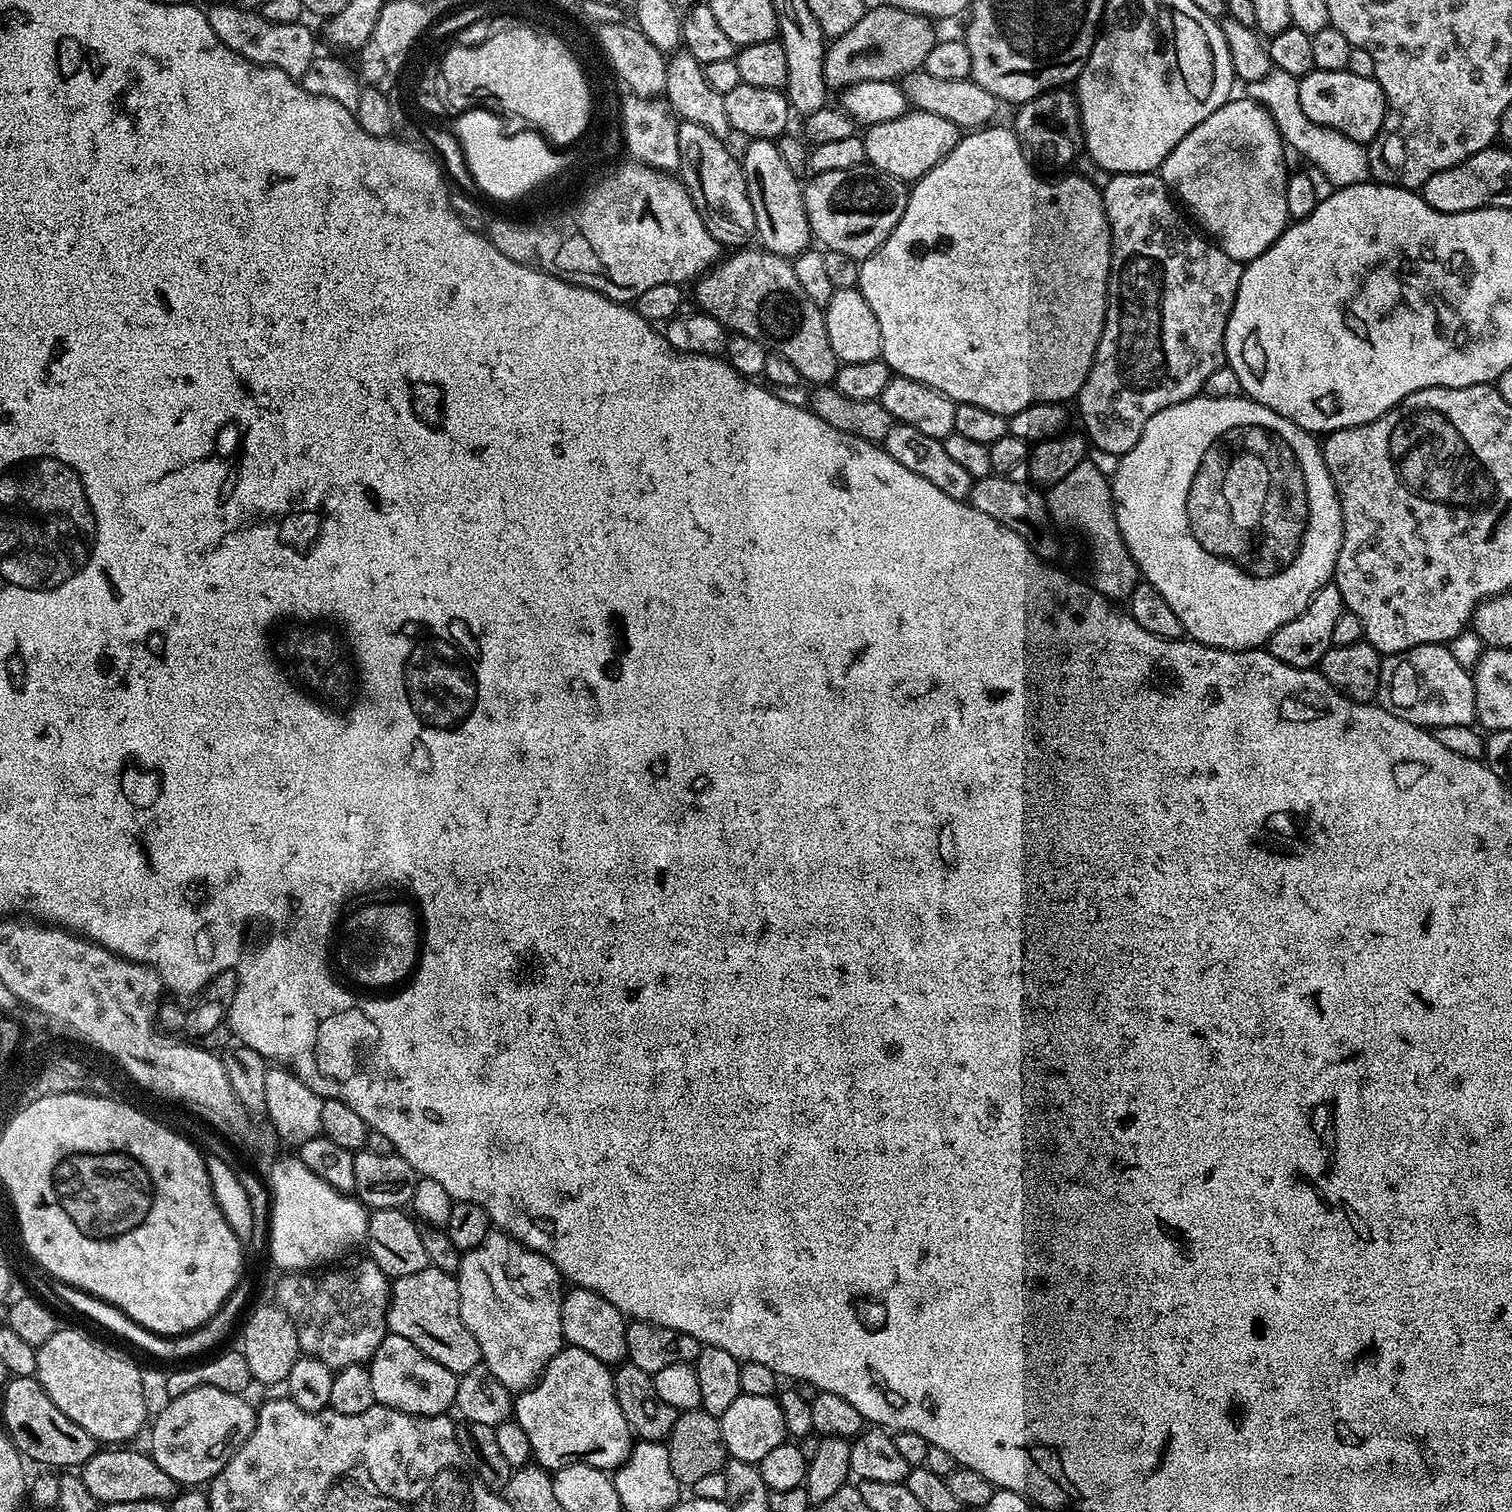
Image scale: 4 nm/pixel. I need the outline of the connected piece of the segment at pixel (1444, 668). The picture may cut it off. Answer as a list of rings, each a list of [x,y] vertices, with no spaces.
[[[1419,644],[1405,652],[1383,657],[1380,685],[1376,691],[1379,707],[1418,728],[1472,726],[1476,718],[1476,682],[1473,673],[1463,668],[1448,646]]]

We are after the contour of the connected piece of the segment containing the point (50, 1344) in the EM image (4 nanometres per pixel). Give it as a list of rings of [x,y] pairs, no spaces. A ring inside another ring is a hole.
[[[64,1326],[57,1327],[55,1334],[36,1349],[36,1357],[35,1377],[54,1406],[58,1406],[70,1422],[78,1422],[93,1440],[104,1446],[120,1446],[132,1442],[143,1428],[145,1431],[149,1419],[148,1400],[144,1397],[140,1368],[134,1361],[115,1356],[110,1349],[95,1344],[86,1333]]]

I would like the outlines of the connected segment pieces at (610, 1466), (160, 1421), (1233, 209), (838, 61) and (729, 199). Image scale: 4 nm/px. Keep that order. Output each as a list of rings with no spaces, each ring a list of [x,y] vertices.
[[[571,1346],[560,1349],[555,1358],[544,1367],[539,1380],[530,1388],[525,1388],[514,1400],[514,1419],[530,1437],[530,1446],[535,1463],[542,1468],[555,1470],[571,1464],[585,1464],[605,1470],[615,1470],[628,1459],[632,1452],[634,1433],[623,1417],[622,1409],[615,1398],[613,1369],[603,1364],[594,1354]]]
[[[198,1386],[194,1390],[186,1390],[186,1394],[178,1394],[171,1397],[167,1401],[168,1405],[155,1416],[150,1424],[150,1432],[152,1428],[152,1448],[150,1447],[150,1455],[155,1464],[162,1470],[166,1470],[166,1474],[170,1474],[170,1478],[176,1480],[177,1485],[180,1486],[204,1486],[213,1480],[222,1470],[222,1466],[226,1466],[226,1462],[231,1456],[240,1449],[242,1442],[246,1442],[246,1438],[250,1438],[250,1434],[256,1425],[256,1408],[248,1400],[243,1400],[245,1397],[239,1392],[227,1392],[226,1390],[218,1390],[218,1386]]]
[[[1229,99],[1206,122],[1194,126],[1164,159],[1158,175],[1223,252],[1247,262],[1261,256],[1290,223],[1286,210],[1290,167],[1284,161],[1286,145],[1274,118],[1262,105],[1236,99]]]
[[[878,6],[868,8],[862,18],[846,34],[835,37],[824,50],[824,81],[829,89],[843,90],[854,86],[858,82],[867,80],[896,80],[909,76],[910,73],[923,69],[926,54],[936,45],[938,33],[937,25],[929,17],[914,14],[910,10],[902,10],[898,6]]]
[[[681,123],[678,130],[678,150],[681,151],[681,164],[678,171],[688,193],[692,195],[694,206],[710,234],[721,246],[744,246],[748,239],[756,236],[754,206],[750,206],[750,194],[746,190],[746,178],[739,159],[736,160],[724,149],[725,141],[712,136],[697,124]]]

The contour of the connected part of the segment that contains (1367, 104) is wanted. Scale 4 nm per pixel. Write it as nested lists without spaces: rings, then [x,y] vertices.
[[[1313,70],[1299,77],[1298,98],[1302,101],[1302,111],[1310,122],[1318,122],[1327,128],[1346,134],[1354,142],[1369,145],[1375,141],[1384,127],[1384,116],[1388,113],[1388,103],[1382,86],[1374,78],[1358,78],[1350,71],[1322,72]]]

